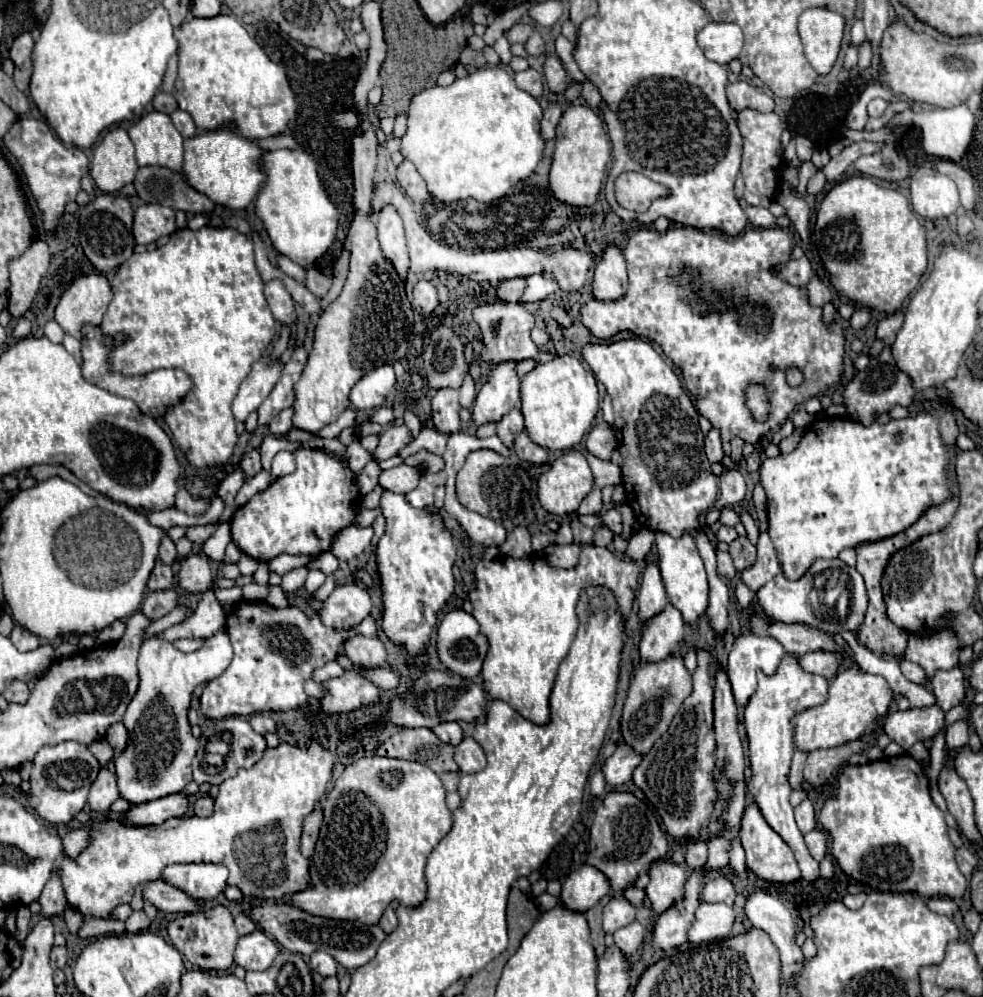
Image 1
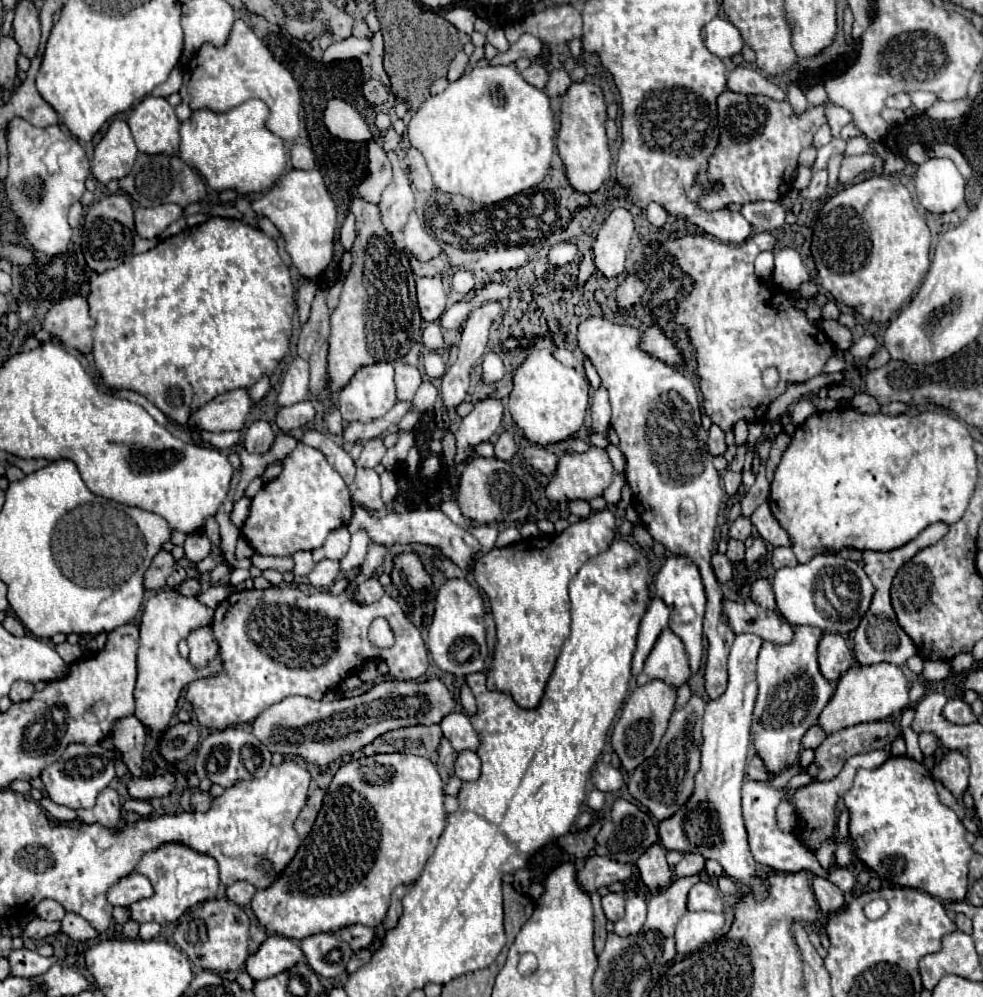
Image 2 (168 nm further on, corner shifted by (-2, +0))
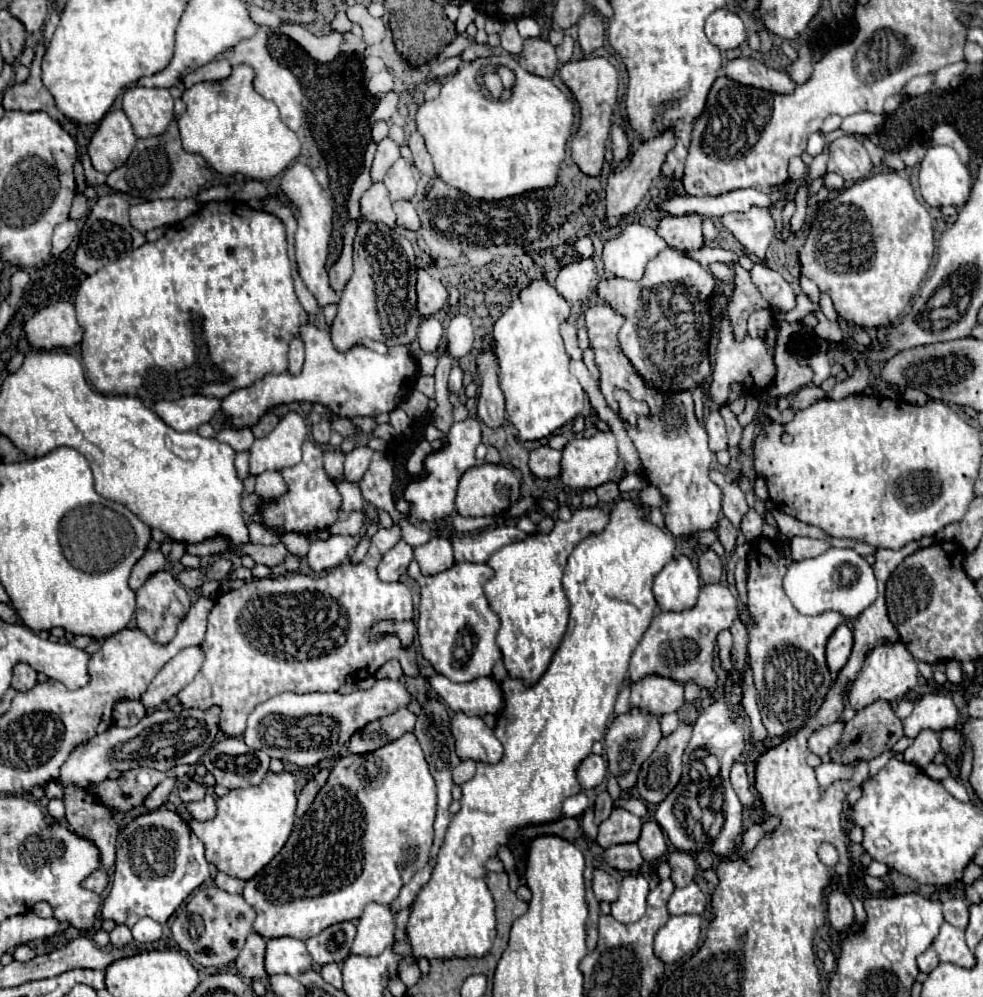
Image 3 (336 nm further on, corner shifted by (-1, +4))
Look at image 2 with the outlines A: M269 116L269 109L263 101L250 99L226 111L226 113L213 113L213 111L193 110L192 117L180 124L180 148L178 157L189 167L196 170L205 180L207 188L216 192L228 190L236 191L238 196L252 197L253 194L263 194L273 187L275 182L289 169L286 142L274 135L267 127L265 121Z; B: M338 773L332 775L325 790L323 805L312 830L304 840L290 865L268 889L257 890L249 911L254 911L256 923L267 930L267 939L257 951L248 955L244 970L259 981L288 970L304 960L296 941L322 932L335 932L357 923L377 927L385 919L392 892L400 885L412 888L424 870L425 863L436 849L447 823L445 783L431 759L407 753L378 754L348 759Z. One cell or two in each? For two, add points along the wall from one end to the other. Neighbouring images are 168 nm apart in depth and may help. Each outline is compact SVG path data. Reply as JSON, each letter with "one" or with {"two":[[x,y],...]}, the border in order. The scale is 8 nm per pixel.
{"A":"one","B":{"two":[[268,933],[282,934],[295,941]]}}

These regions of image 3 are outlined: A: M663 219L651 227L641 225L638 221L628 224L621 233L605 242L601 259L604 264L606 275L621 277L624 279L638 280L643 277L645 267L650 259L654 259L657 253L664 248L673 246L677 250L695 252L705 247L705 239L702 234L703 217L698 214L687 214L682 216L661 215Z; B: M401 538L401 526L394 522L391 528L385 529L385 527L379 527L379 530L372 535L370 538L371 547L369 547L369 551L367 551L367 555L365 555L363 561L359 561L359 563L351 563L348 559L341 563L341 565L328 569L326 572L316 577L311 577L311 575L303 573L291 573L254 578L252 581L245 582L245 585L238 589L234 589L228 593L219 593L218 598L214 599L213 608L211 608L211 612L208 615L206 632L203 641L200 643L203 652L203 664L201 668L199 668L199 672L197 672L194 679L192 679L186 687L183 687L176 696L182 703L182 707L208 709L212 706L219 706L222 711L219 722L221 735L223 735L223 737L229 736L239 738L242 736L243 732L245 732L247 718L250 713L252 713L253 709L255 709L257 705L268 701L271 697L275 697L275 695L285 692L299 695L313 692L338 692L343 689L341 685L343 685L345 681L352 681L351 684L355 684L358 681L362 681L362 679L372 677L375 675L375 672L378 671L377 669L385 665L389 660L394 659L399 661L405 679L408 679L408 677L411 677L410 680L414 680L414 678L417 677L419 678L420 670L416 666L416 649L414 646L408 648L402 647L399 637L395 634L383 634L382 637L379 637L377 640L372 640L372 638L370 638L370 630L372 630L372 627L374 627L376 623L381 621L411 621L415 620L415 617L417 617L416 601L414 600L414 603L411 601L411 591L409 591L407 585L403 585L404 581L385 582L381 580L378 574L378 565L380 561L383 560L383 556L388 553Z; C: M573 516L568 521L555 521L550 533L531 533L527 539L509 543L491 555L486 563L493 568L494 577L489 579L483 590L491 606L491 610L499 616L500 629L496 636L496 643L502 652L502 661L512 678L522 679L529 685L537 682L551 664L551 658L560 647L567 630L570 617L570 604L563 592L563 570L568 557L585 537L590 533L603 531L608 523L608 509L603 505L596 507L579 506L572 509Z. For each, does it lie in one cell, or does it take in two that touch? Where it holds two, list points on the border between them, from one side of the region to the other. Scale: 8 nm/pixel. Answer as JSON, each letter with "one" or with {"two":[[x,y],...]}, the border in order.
{"A":{"two":[[654,225],[655,233],[670,245]]},"B":"one","C":"one"}

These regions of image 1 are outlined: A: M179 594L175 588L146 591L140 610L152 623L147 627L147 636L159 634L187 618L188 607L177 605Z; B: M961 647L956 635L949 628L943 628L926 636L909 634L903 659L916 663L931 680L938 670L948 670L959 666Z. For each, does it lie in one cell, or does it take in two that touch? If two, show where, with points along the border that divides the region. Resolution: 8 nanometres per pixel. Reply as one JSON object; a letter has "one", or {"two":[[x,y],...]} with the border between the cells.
{"A":{"two":[[177,605],[168,614],[152,622]]},"B":"one"}

